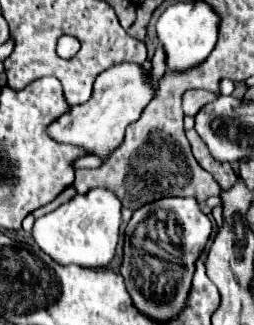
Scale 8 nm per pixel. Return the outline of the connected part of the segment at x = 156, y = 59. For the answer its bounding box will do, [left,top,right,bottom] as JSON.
[152,47,166,81]

